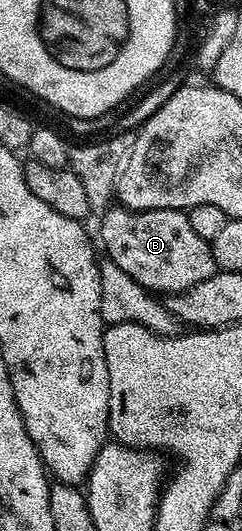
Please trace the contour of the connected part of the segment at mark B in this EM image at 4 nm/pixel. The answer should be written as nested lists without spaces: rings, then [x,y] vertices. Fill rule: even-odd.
[[[114,205],[103,210],[98,235],[102,238],[105,258],[111,259],[130,277],[151,293],[169,297],[190,291],[200,281],[208,281],[216,270],[210,243],[188,225],[185,210],[172,208],[131,211]]]

